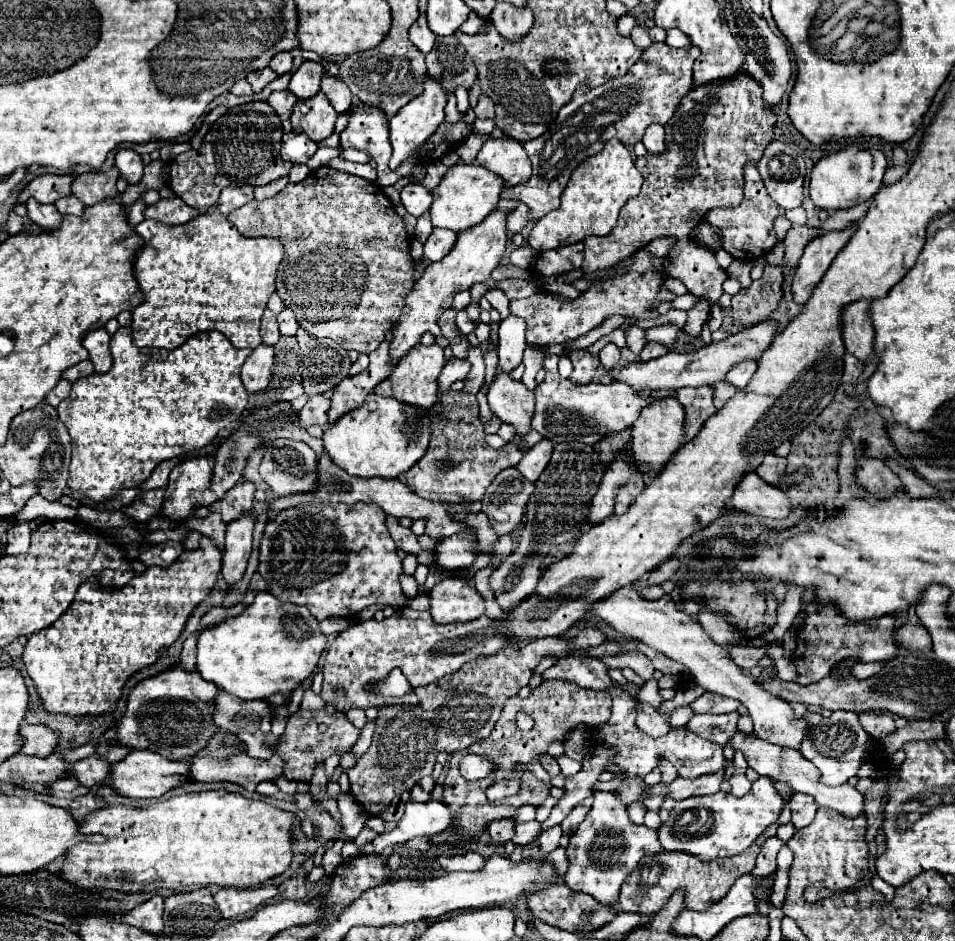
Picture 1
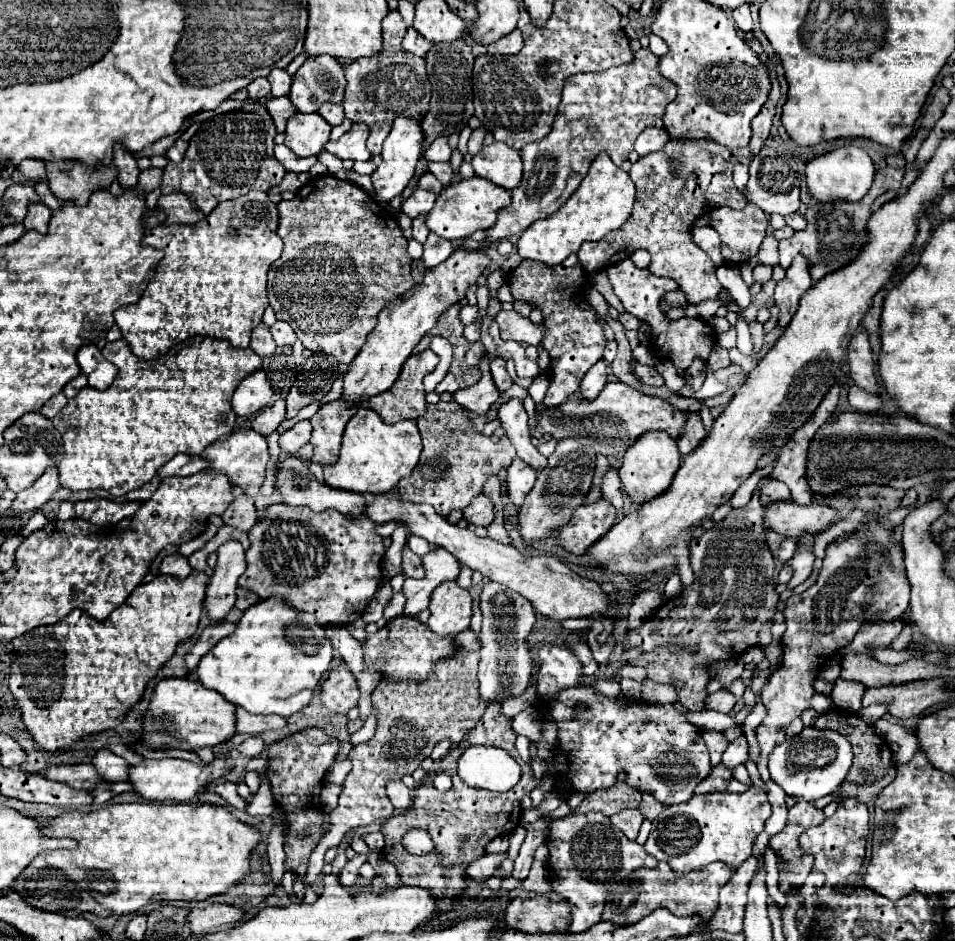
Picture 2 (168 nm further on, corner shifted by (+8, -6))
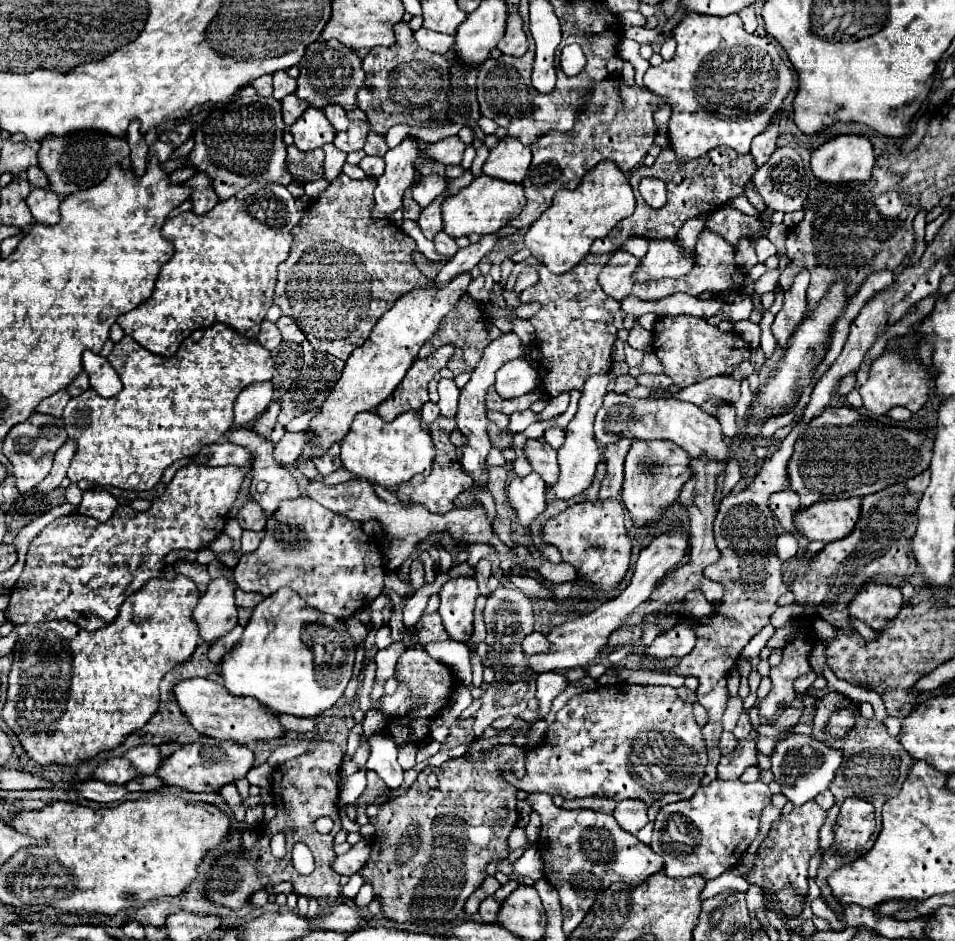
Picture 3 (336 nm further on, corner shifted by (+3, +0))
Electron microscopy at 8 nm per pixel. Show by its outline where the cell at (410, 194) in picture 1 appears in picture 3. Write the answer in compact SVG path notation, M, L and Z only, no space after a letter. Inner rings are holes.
M430 174L430 176L424 176L418 184L418 188L414 188L414 200L424 208L428 206L436 196L440 196L446 188L446 180L438 174Z

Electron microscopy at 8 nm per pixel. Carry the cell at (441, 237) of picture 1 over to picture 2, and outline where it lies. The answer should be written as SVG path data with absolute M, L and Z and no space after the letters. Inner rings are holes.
M429 234L427 242L423 244L423 262L427 268L435 268L443 260L447 260L453 254L453 244L445 238L439 238L437 234Z

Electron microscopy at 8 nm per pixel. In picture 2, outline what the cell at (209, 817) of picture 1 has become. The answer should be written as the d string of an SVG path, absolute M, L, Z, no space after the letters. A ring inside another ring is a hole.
M141 802L141 804L119 804L119 806L111 806L111 812L107 812L107 806L97 810L97 812L63 812L55 818L51 818L51 822L41 826L41 832L47 838L73 838L77 840L77 848L75 850L51 850L47 854L37 854L37 858L33 858L35 862L29 864L21 876L17 878L17 882L13 882L13 890L31 906L47 910L47 912L67 912L73 910L77 914L81 912L93 912L101 918L107 918L111 914L133 914L137 910L141 910L145 904L149 904L149 900L205 900L213 894L223 894L227 892L227 888L231 888L233 884L237 884L243 876L249 874L249 856L251 850L257 846L259 842L259 830L243 824L239 820L235 820L235 816L223 808L223 806L215 806L215 804L151 804L151 802Z

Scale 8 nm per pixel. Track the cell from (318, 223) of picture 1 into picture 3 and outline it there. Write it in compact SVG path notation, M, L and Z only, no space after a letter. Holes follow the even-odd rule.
M338 174L328 184L328 188L304 210L302 220L292 230L294 242L290 256L278 266L274 304L284 312L284 316L290 316L298 324L316 350L328 352L340 360L348 360L352 350L366 342L372 326L386 310L392 308L398 296L426 286L428 282L428 278L416 268L412 260L416 242L392 220L372 218L372 210L376 206L372 194L374 188L374 178L352 180L346 174Z

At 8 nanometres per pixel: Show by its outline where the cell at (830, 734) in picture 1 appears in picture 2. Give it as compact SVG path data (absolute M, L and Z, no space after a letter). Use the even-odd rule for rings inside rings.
M811 726L805 728L801 734L787 738L783 744L775 746L775 750L769 754L767 766L771 780L779 784L787 796L815 802L817 798L823 798L841 786L843 778L851 768L851 760L851 746L841 734L833 730L813 730Z

